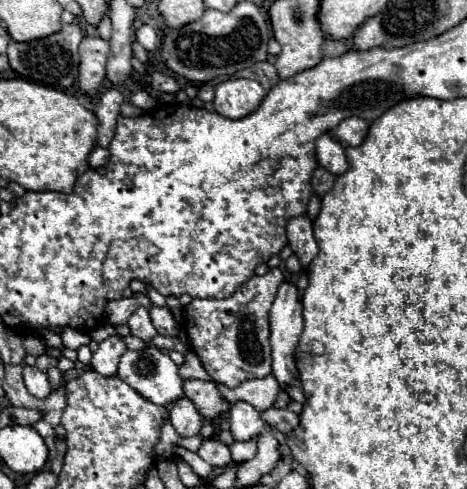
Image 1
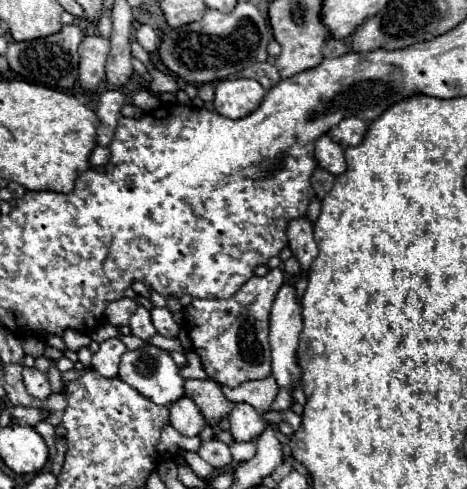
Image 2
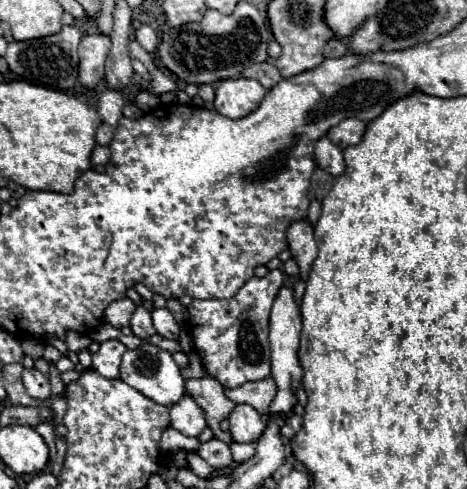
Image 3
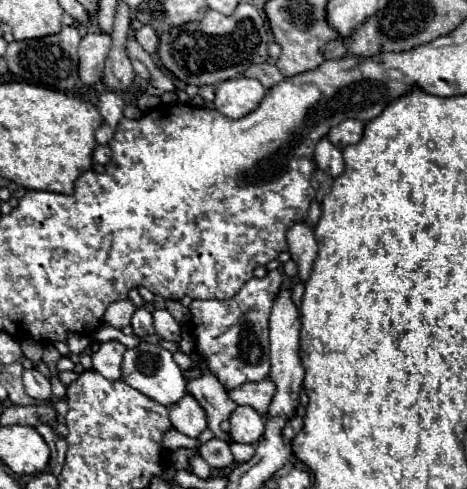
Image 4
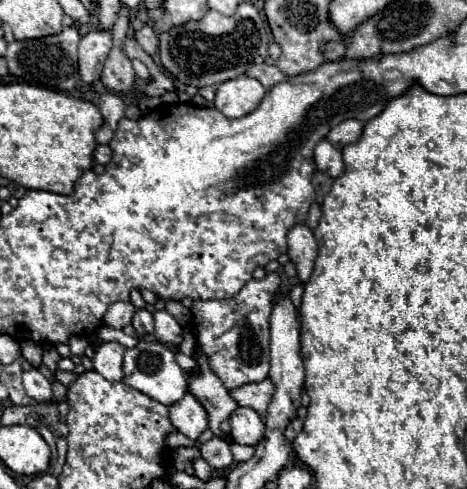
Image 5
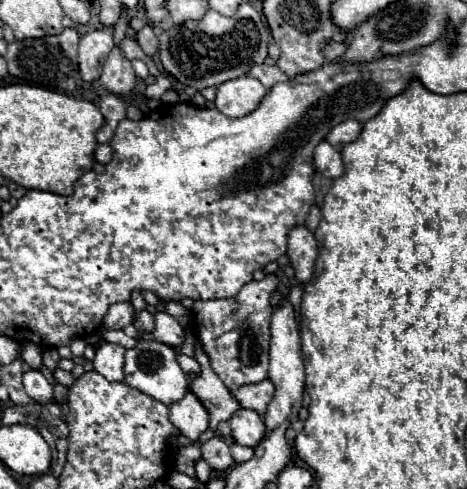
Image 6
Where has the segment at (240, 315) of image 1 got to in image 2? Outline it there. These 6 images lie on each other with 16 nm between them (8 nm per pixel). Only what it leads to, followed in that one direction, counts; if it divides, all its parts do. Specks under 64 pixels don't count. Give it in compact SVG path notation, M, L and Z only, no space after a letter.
M276 268L262 278L252 276L232 300L192 300L186 308L192 348L200 356L208 376L222 386L236 388L246 380L260 380L270 374L268 316L282 282L284 276Z

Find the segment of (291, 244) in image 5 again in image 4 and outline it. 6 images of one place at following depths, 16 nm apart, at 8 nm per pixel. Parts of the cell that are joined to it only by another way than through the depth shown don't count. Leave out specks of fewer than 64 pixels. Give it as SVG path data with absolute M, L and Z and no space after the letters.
M298 222L288 230L288 248L290 248L288 250L290 258L298 266L300 280L306 282L312 272L312 264L318 256L318 244L314 240L312 228L306 222Z

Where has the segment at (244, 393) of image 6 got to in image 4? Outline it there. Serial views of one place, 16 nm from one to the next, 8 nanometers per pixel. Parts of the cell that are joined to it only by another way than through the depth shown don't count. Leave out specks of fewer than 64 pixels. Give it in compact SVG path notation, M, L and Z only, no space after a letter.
M264 378L260 382L248 382L248 384L242 384L234 390L228 392L228 396L240 404L240 406L250 406L254 408L260 416L264 416L268 412L268 406L274 398L274 392L276 392L276 386L270 378Z

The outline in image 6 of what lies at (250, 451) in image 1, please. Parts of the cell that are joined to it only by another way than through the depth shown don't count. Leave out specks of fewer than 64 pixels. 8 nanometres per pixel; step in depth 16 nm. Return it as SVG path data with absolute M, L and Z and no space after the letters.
M234 444L234 446L230 448L230 452L232 452L232 458L234 458L236 464L246 462L246 460L250 460L250 458L254 456L254 450L252 450L252 448L248 448L248 446L240 446L240 444Z

